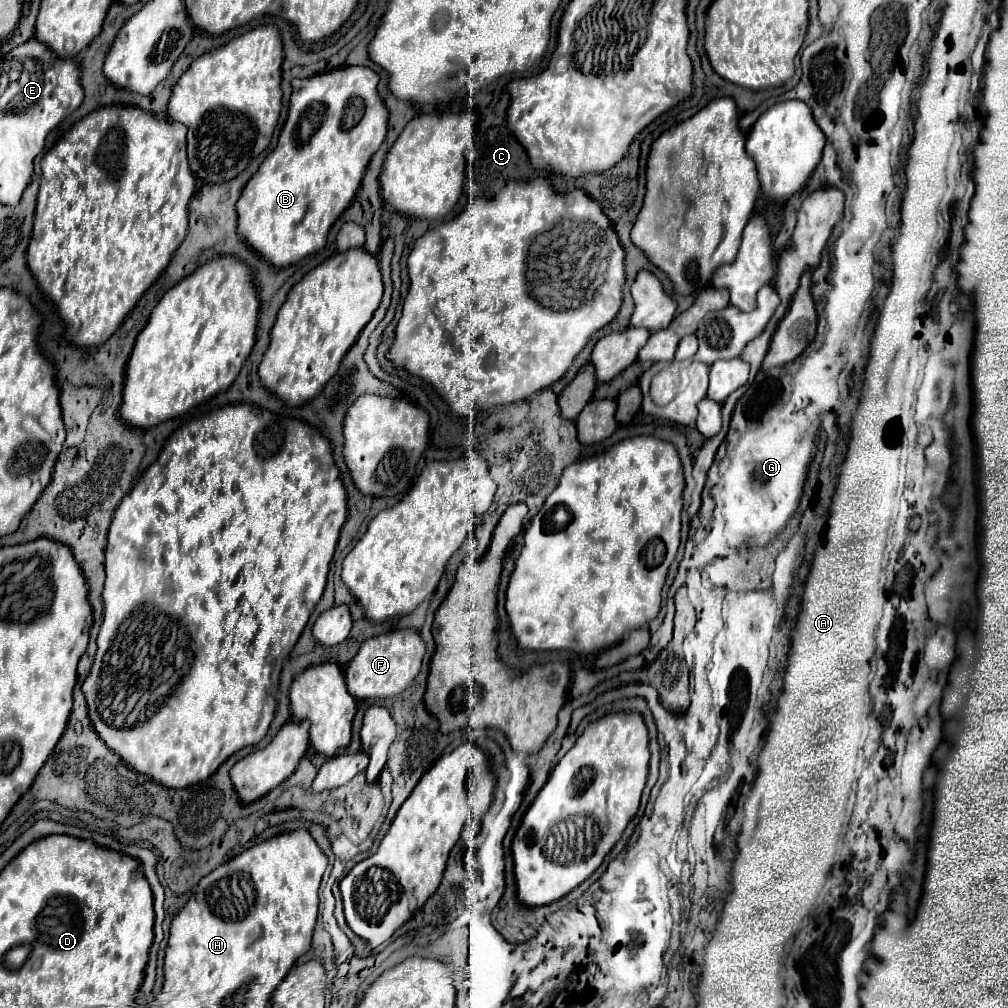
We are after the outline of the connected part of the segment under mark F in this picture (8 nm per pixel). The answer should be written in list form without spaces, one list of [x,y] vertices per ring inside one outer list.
[[[393,630],[365,640],[355,658],[345,668],[345,680],[355,698],[391,698],[401,694],[419,674],[425,656],[425,642],[417,630]]]

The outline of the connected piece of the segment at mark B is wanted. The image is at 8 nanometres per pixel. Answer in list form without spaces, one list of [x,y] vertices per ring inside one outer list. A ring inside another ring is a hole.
[[[343,66],[343,68],[337,68],[337,70],[331,70],[331,72],[321,72],[321,74],[315,74],[311,78],[305,78],[305,80],[293,80],[291,86],[293,86],[293,94],[291,94],[291,100],[289,100],[289,114],[287,114],[287,122],[281,130],[281,136],[277,140],[277,146],[275,150],[263,160],[263,164],[259,166],[259,170],[253,174],[253,178],[247,182],[247,186],[243,188],[243,194],[237,202],[237,214],[239,214],[239,234],[271,264],[275,264],[277,268],[285,268],[285,266],[291,266],[299,260],[303,260],[305,256],[309,254],[315,254],[317,250],[321,250],[325,246],[325,238],[329,234],[329,228],[333,226],[333,222],[341,216],[341,212],[351,204],[351,200],[355,198],[355,192],[361,184],[361,178],[365,174],[365,168],[371,160],[371,156],[377,152],[377,148],[381,146],[381,142],[385,140],[385,134],[387,134],[387,108],[383,104],[383,100],[379,98],[379,92],[377,92],[377,74],[365,66]]]

